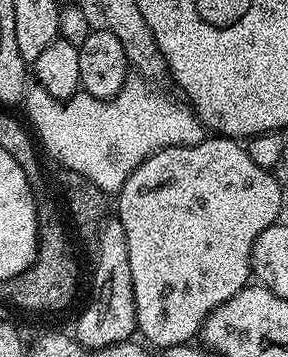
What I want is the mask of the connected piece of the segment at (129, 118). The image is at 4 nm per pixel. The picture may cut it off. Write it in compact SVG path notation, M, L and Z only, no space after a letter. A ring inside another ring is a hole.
M130 77L112 99L77 93L63 100L50 97L46 89L32 85L27 88L22 103L23 106L28 106L27 122L39 146L48 150L50 158L57 159L64 166L65 172L73 171L86 177L105 193L118 193L126 185L130 173L134 173L134 169L138 169L138 165L142 165L142 161L146 161L154 153L167 147L198 145L206 137L206 128L191 106L183 102L172 104L162 92L155 91L152 87L155 86L147 79Z

